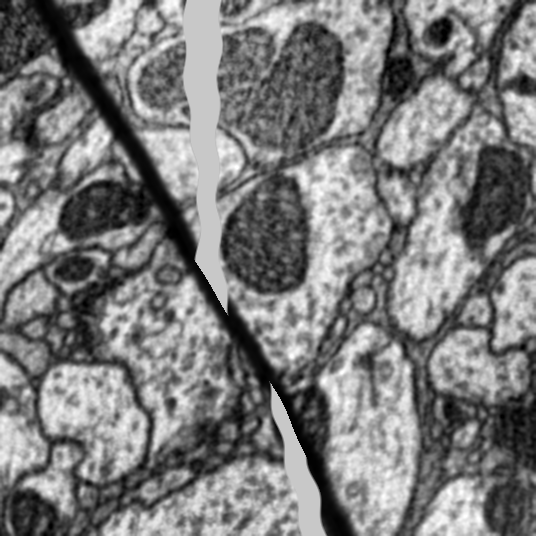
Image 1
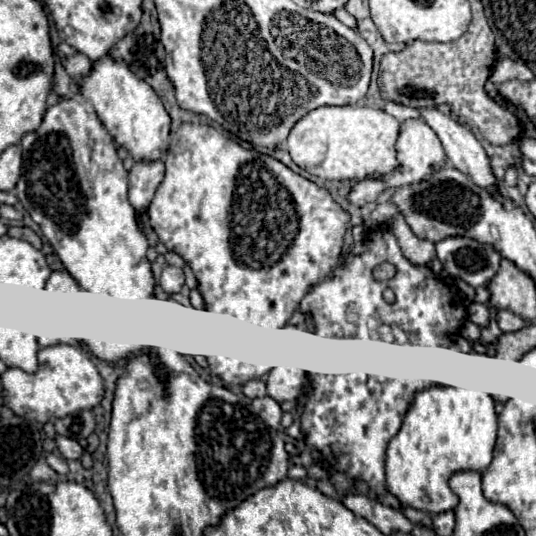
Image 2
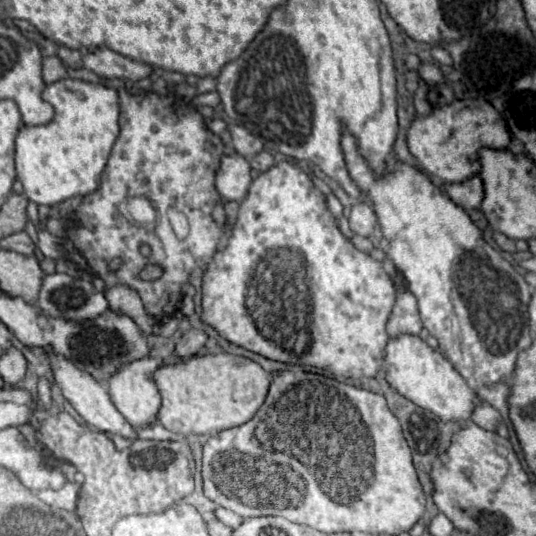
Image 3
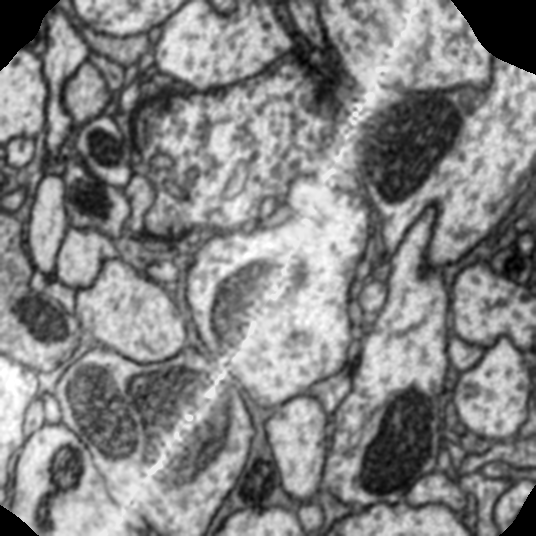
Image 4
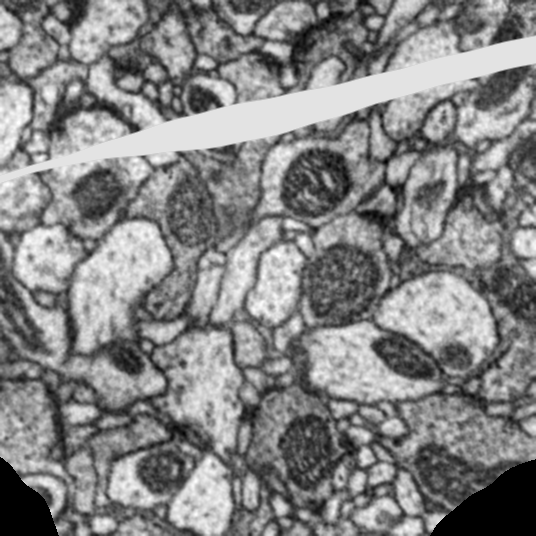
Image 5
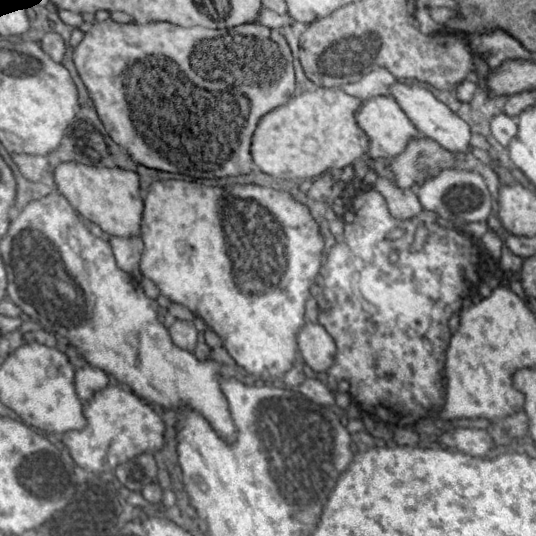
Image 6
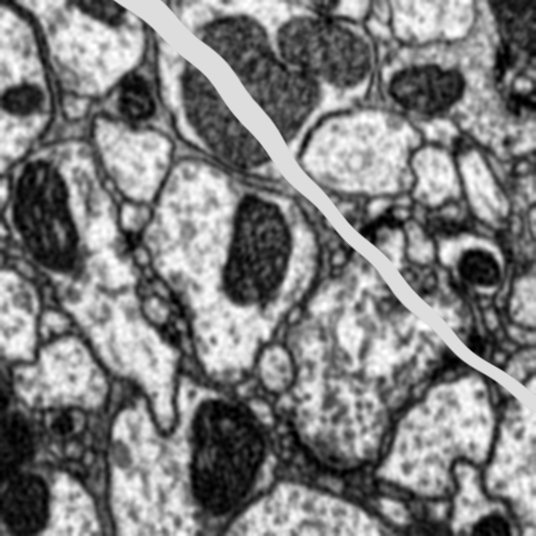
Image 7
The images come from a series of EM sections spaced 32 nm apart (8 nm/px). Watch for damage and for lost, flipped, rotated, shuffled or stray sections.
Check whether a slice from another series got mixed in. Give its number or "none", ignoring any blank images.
5

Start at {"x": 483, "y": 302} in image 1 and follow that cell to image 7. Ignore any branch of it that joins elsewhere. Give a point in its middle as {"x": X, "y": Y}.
{"x": 54, "y": 322}

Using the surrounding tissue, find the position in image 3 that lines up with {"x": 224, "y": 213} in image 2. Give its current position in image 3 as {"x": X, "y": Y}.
{"x": 321, "y": 303}

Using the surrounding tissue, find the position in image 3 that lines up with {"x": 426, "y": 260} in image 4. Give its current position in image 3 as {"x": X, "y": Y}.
{"x": 371, "y": 155}

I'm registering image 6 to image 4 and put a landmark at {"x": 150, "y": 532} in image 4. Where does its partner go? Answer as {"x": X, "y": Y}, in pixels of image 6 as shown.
{"x": 100, "y": 21}

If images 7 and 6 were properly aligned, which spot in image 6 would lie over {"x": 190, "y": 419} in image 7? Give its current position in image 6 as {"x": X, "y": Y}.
{"x": 253, "y": 427}

